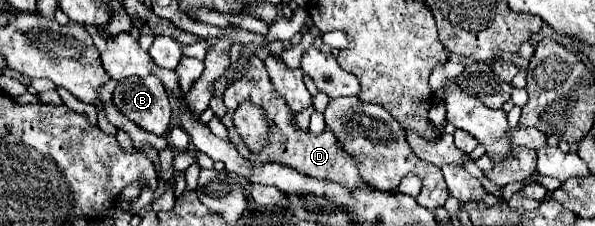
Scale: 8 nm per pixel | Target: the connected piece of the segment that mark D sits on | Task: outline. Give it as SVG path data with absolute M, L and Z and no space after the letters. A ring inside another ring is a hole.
M252 55L248 59L248 71L244 77L240 77L238 81L234 81L222 95L224 99L224 105L228 107L228 113L220 119L226 129L228 129L228 137L230 141L234 143L234 147L238 149L238 153L248 159L254 167L260 167L264 163L282 163L286 167L292 167L296 169L298 173L302 175L308 175L308 177L316 177L316 179L324 179L324 181L334 181L334 183L340 183L348 189L356 189L356 187L368 187L368 183L360 177L360 171L358 171L358 161L352 159L352 155L348 155L342 145L338 143L336 135L326 129L322 131L320 135L310 135L310 131L302 131L296 123L294 123L294 113L292 109L288 107L286 99L282 99L268 73L266 73L266 67L264 67L264 61L258 57L258 55ZM240 101L252 101L260 107L264 107L268 111L268 121L270 121L270 127L272 127L272 139L270 139L270 145L268 145L268 151L264 151L264 155L252 155L248 149L244 149L244 143L240 139L240 135L236 133L234 125L232 125L232 111L240 105Z

